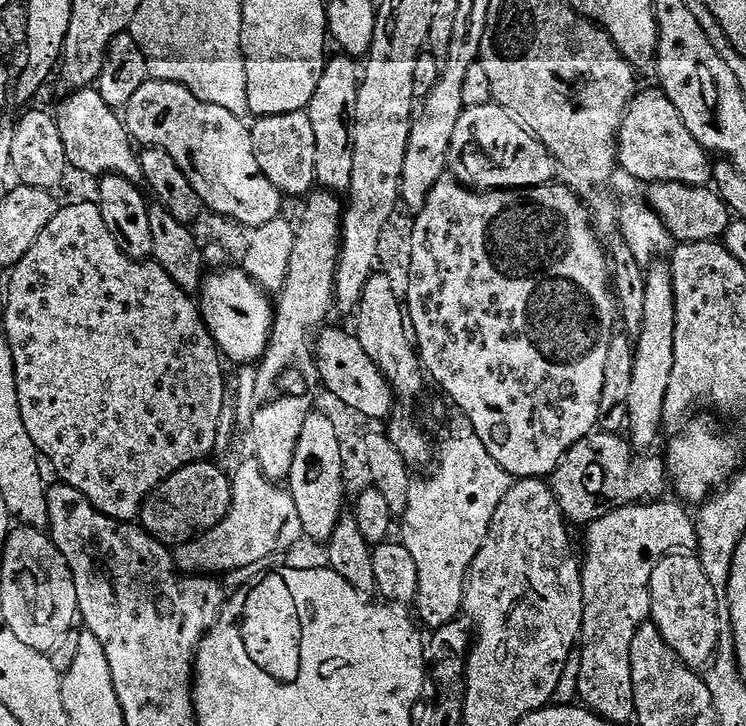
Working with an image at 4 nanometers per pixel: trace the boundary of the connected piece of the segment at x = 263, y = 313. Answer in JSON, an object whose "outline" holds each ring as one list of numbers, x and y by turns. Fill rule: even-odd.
{"outline":[[225,267,207,277,202,285,204,323,216,339,216,347,236,366,252,366,264,359,274,331,274,304,243,267],[225,271,225,272,224,272]]}

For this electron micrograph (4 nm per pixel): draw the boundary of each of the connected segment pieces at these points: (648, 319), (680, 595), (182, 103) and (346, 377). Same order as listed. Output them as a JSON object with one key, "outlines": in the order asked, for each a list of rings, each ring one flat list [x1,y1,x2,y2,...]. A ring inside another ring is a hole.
{"outlines":[[[657,263,649,267,646,272,647,284,645,286,645,317,642,318,641,334,634,340,636,357,634,358,634,383,630,389,630,414,627,427,632,428,630,443,636,450,652,450,656,439,660,436,660,428,664,424,664,403,666,390,670,386,670,374,674,372,672,359,674,358,674,330,676,329,676,295,672,285,672,270,667,263]],[[692,554,663,556,648,588,652,592,651,621,656,623,668,645,688,667,707,669,716,658,716,647,720,641,720,619,718,598,714,594,714,586,710,586,706,578,706,570,702,570,702,562]],[[150,78,123,109,122,123,137,145,165,148,171,154,207,211,249,224,252,230,281,215,282,193,258,166,249,125,230,110,202,102,180,84]],[[325,326,320,329,314,345,314,368,320,371,320,380,337,396,337,401,344,405,347,400,356,403,358,412,369,416,372,420,387,421,394,411,394,389,385,376,380,373,380,367,362,350,362,342,351,331,344,328],[369,396,372,401,364,404]]]}

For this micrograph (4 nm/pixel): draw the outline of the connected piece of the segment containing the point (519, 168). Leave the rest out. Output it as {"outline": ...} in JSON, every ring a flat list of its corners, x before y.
{"outline":[[501,104,465,108,450,142,450,168,461,184,473,190,543,188,557,179,558,165,552,153]]}

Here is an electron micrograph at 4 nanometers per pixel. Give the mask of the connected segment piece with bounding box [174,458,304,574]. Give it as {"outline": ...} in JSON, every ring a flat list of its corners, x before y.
{"outline":[[249,458,236,473,231,473,232,483,232,504,228,508,228,513,217,525,210,528,207,531,200,533,199,535,193,536,191,539,177,543,174,548,174,559,176,567,181,573,184,574,220,574,216,572,236,572,239,568,252,568,255,564,260,564,263,560,268,560,271,556,276,556,279,552,284,552,287,548,295,546,299,540,302,540,304,536,304,527,302,526,302,518,298,518,298,506,294,506,294,498,292,493,288,491,287,487,281,486,279,483,267,480,264,477,264,471,261,470,259,463,255,459]]}

